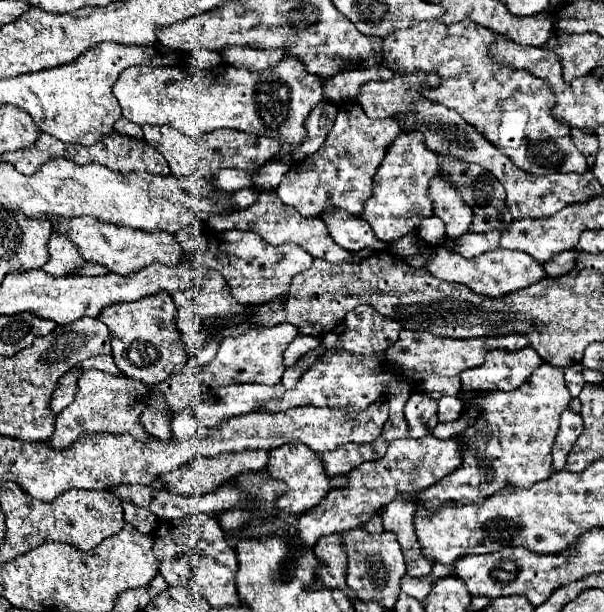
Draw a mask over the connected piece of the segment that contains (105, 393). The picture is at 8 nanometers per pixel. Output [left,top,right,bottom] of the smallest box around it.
[47,371,149,447]

